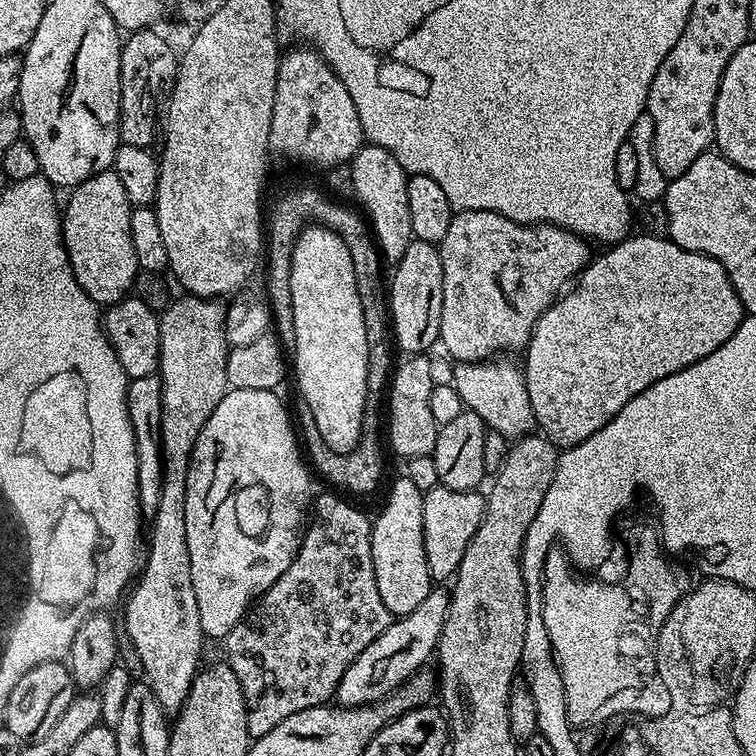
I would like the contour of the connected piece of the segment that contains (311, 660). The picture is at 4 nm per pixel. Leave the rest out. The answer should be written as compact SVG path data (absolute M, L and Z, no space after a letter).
M340 494L332 495L336 496L317 495L315 497L310 508L310 519L304 529L304 538L300 541L300 549L294 562L290 562L286 574L282 574L282 578L278 578L278 582L274 582L274 586L270 586L263 596L249 607L248 613L238 621L234 630L230 630L230 634L226 637L226 644L228 644L226 662L234 670L244 695L249 737L255 738L262 734L270 734L270 730L274 730L274 726L278 726L278 722L286 722L286 718L290 718L290 714L298 714L298 710L327 705L335 697L338 682L342 682L342 674L346 674L350 662L354 662L354 658L358 658L358 654L362 654L362 650L366 650L366 646L370 646L370 642L374 642L374 638L378 638L378 634L382 634L382 630L386 630L386 626L390 626L393 622L393 614L390 610L386 610L386 606L382 602L382 594L378 594L378 582L374 578L372 520L362 509L355 508L348 501L351 499Z

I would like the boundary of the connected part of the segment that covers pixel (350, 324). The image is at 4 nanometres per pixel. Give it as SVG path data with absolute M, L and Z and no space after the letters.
M312 226L297 235L292 247L292 261L290 262L290 294L294 302L294 318L290 322L292 336L296 339L296 382L300 386L300 394L304 398L303 405L310 410L314 418L318 432L322 434L322 440L336 452L351 452L360 443L360 437L366 431L364 425L364 411L368 408L370 397L368 394L368 343L366 342L365 322L362 318L362 304L358 298L358 286L354 278L354 264L350 262L350 252L346 250L346 242L338 238L329 228Z

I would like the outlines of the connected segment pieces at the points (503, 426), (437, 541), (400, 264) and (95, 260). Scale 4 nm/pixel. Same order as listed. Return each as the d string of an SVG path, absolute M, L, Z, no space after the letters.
M489 358L479 362L457 363L450 380L456 385L467 411L478 414L489 429L502 434L507 441L515 442L536 428L536 419L530 406L530 394L526 394L524 373L508 360L511 359Z
M434 487L424 493L422 502L422 538L426 546L426 566L430 568L433 582L448 582L455 577L458 566L462 566L462 558L466 555L466 546L470 546L470 538L478 534L478 526L482 526L484 517L483 495L473 490L450 490Z
M413 239L410 246L406 246L406 254L395 261L390 272L390 283L386 288L388 307L390 309L390 332L394 337L394 344L404 354L424 354L428 347L440 339L440 323L442 322L442 258L437 245L425 240Z
M114 170L99 172L86 182L77 184L67 193L68 205L62 208L62 227L64 230L64 245L68 251L68 261L74 270L74 278L86 294L98 306L111 306L129 295L132 283L138 277L136 259L134 258L134 242L130 242L130 214L133 205L126 198L126 190L122 186L122 178Z

